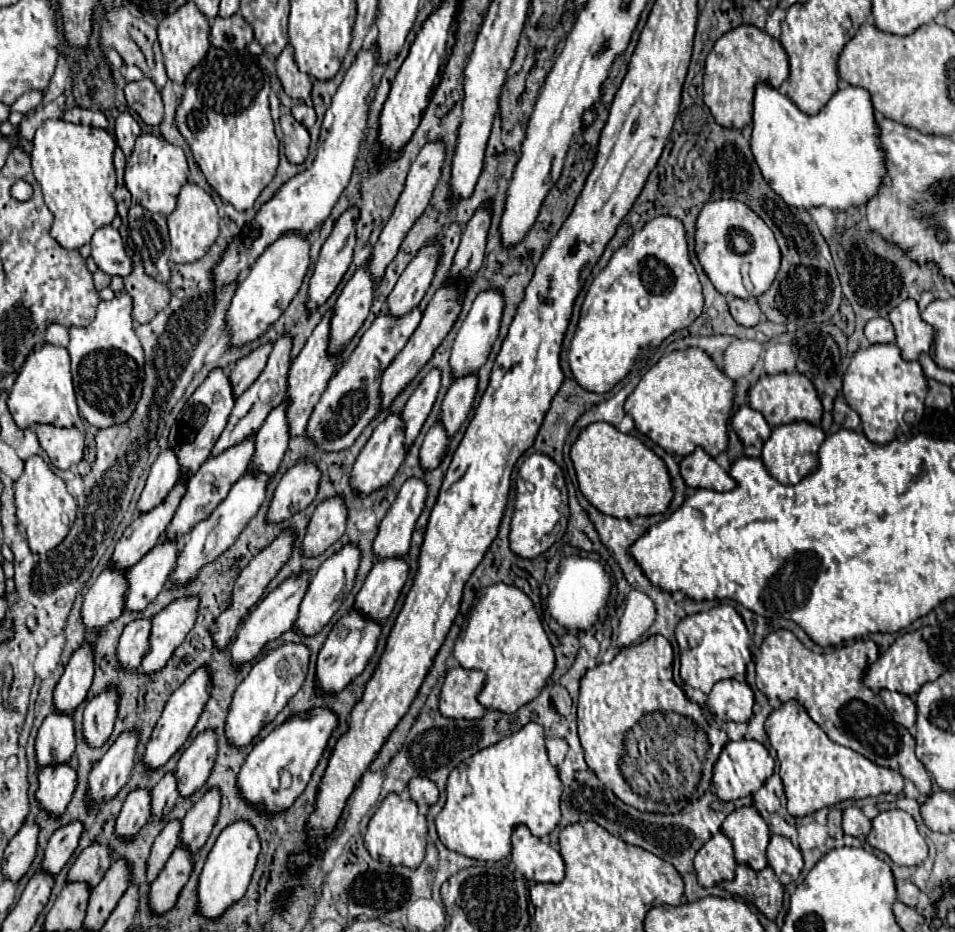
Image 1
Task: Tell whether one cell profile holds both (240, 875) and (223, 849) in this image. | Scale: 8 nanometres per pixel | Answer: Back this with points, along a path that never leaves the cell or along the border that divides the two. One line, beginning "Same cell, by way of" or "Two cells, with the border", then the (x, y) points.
Same cell, by way of (230, 863)

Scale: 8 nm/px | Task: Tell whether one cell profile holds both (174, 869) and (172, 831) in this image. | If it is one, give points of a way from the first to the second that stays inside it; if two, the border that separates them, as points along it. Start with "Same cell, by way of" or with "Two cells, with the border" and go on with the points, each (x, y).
Two cells, with the border (150, 883), (158, 878), (159, 873), (163, 870), (163, 865), (166, 865), (171, 853), (179, 845)

